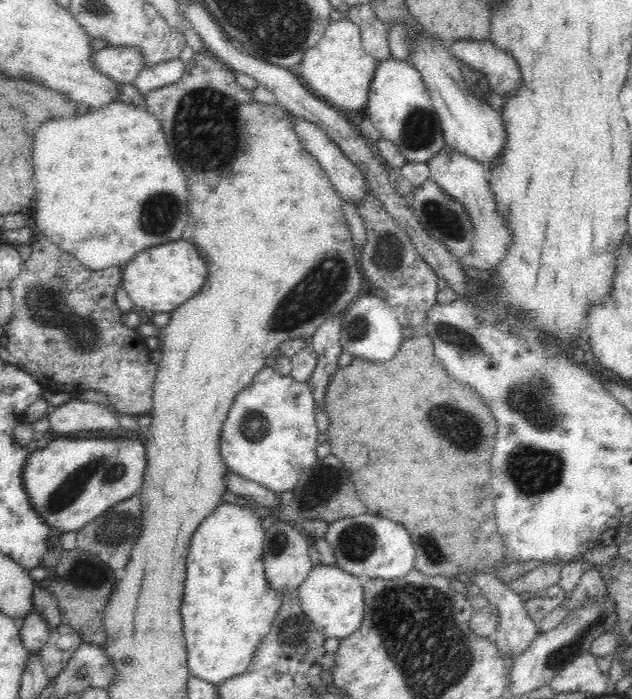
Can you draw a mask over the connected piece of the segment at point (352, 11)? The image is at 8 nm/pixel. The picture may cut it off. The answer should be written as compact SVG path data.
M370 3L357 4L345 9L345 17L356 24L361 36L361 47L377 61L391 58L388 31L383 22L377 19Z

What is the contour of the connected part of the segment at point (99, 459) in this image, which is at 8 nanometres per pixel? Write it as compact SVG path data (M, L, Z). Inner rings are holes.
M142 432L136 440L131 439L131 434L118 435L117 439L60 438L50 440L45 447L28 454L21 468L21 483L32 510L38 513L46 526L56 529L61 536L80 531L88 522L111 509L116 503L138 493L143 484L146 461Z

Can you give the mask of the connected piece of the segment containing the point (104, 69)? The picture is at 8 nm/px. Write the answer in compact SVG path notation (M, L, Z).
M106 47L92 52L89 59L100 74L120 84L131 83L143 68L138 49Z

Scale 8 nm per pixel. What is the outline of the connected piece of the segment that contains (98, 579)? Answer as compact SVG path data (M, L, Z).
M75 548L64 551L57 564L52 567L52 572L48 574L48 580L50 582L46 584L46 588L56 596L61 622L71 626L80 635L84 645L104 647L104 610L119 580L114 571L95 554Z

